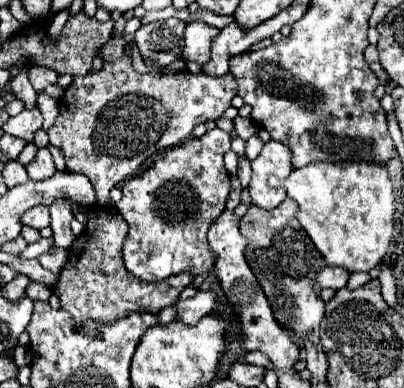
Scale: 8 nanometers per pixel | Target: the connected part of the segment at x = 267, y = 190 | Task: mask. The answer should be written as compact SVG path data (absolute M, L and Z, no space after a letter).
M276 140L266 142L262 152L252 160L252 180L248 186L252 204L264 210L276 208L286 198L282 182L290 172L290 150Z

